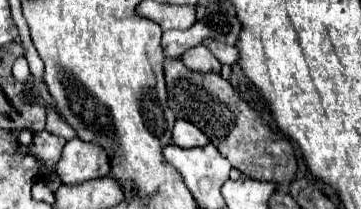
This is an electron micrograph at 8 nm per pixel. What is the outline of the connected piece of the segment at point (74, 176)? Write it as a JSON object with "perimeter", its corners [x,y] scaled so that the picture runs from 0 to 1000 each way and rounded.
{"perimeter":[[[194,665],[177,694],[177,732],[155,780],[155,837],[177,885],[222,885],[255,856],[299,837],[299,742],[283,703]]]}

